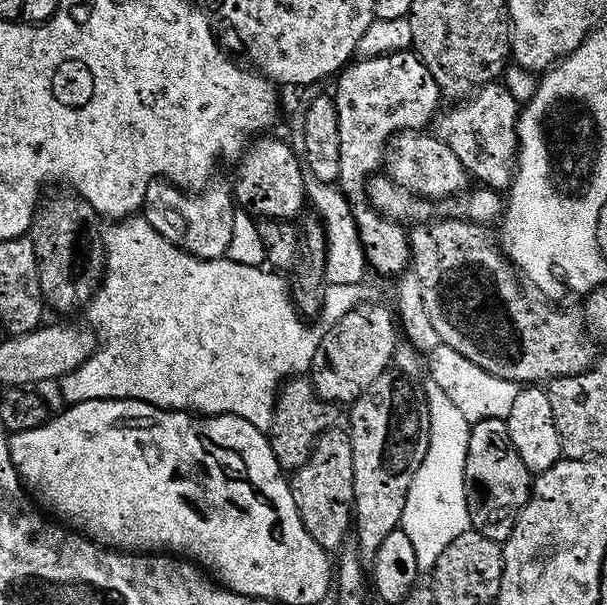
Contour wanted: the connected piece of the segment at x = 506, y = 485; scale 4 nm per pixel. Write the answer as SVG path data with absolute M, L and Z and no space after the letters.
M503 418L476 423L471 428L470 450L466 456L466 475L473 489L468 495L471 526L482 537L501 545L511 537L515 523L530 499L534 482L530 469L509 435L509 424Z

